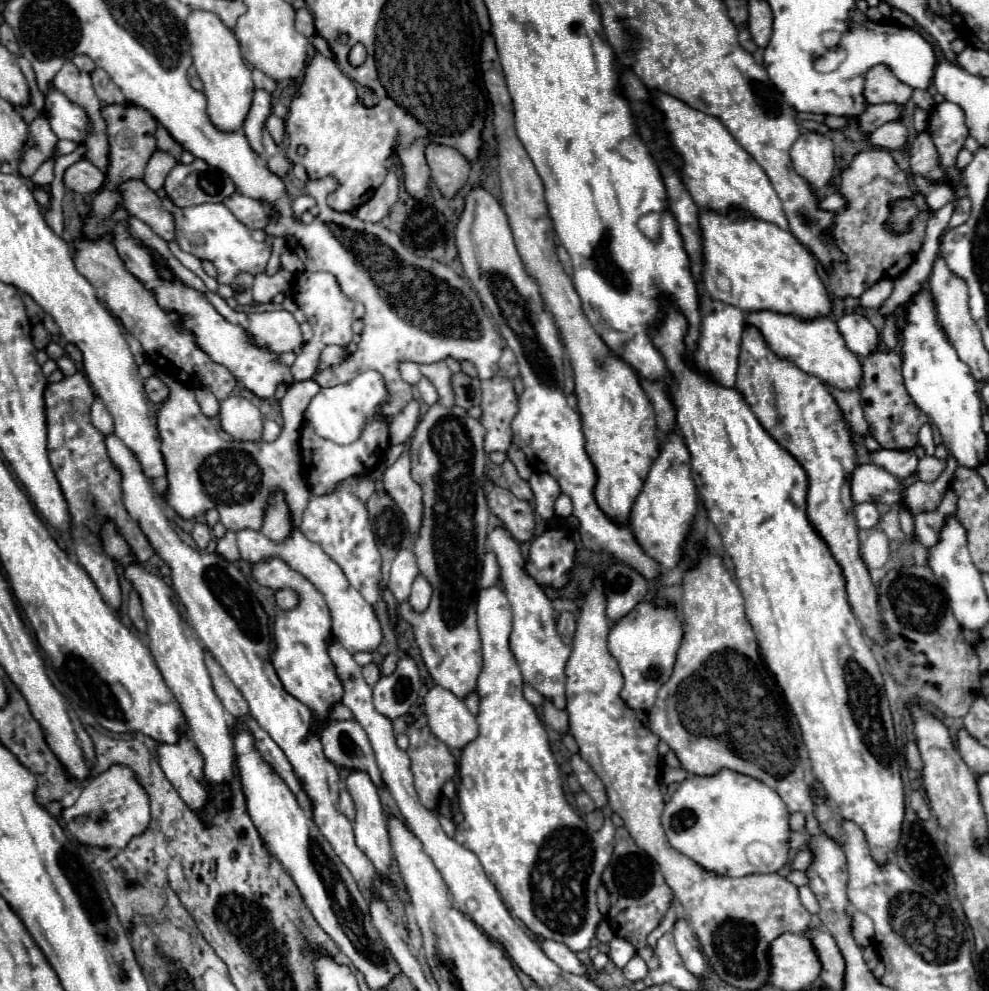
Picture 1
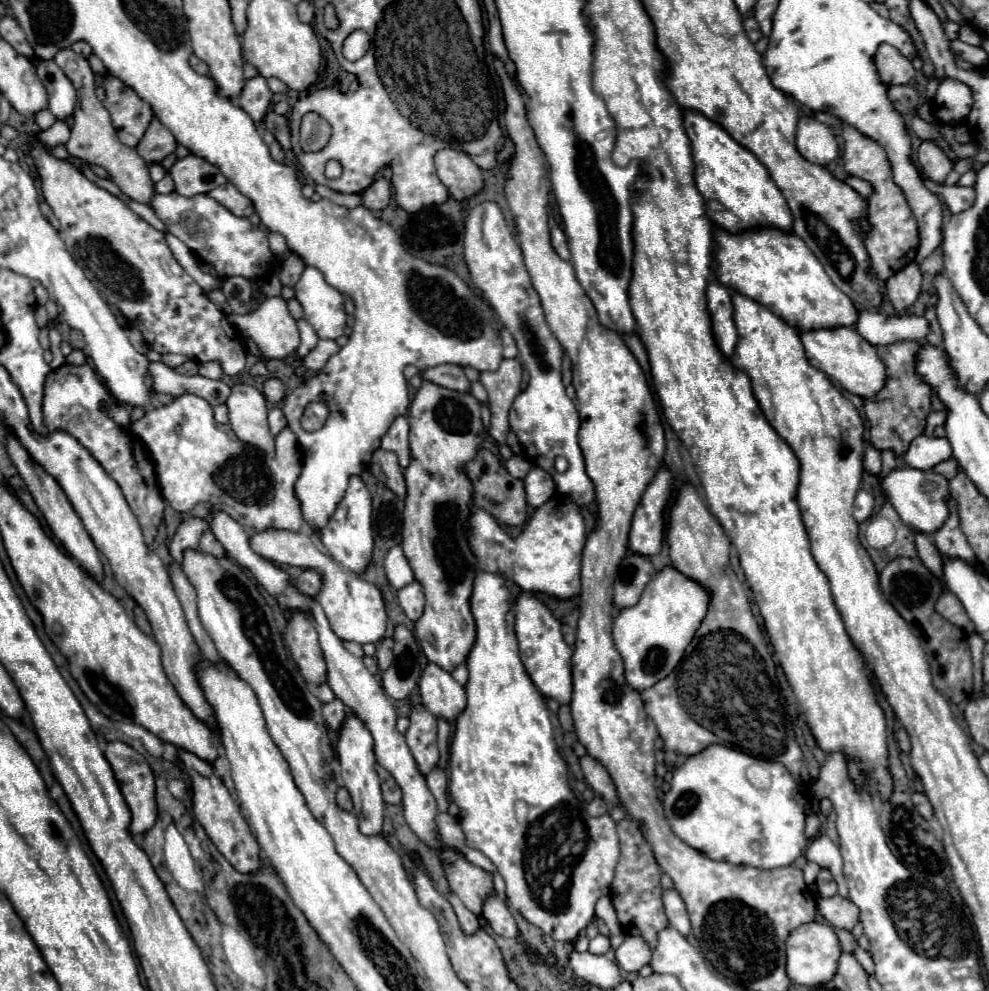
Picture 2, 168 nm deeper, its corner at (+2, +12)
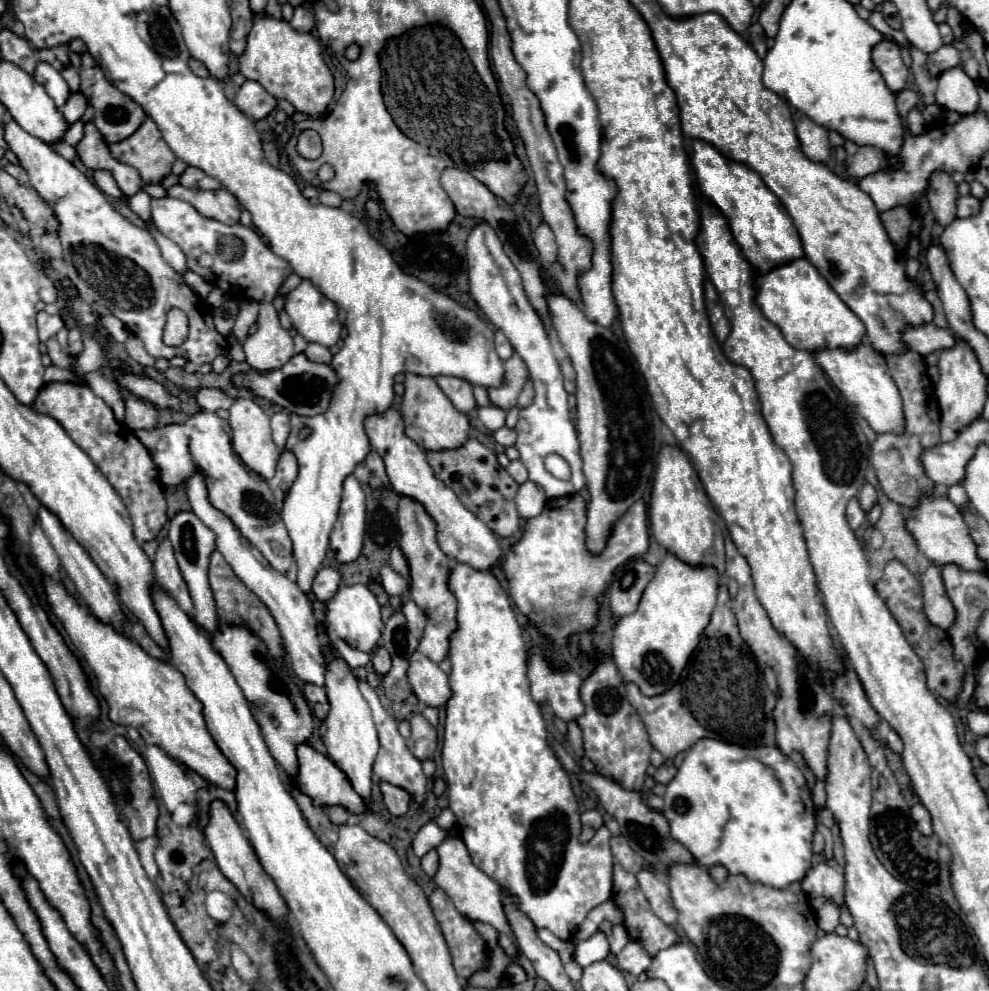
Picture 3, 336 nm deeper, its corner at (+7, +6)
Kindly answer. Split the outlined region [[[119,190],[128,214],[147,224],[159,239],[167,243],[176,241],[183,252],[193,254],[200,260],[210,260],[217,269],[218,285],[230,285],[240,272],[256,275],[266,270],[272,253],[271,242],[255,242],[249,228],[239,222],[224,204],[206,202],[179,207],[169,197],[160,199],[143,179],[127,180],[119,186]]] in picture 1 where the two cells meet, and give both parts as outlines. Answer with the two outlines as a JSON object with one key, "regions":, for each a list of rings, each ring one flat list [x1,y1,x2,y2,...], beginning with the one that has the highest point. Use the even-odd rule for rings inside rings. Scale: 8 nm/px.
{"regions":[[[143,179,127,180,119,186,123,207,132,216,147,224,159,239,176,241,175,218,165,209,162,199,147,187]],[[169,197,162,198,162,204,175,218,176,243,179,248,200,260,210,260,217,269,218,285,230,285,240,272,256,275,266,270,272,253,271,242,255,242,249,228,239,222,224,204,206,202,179,207]]]}

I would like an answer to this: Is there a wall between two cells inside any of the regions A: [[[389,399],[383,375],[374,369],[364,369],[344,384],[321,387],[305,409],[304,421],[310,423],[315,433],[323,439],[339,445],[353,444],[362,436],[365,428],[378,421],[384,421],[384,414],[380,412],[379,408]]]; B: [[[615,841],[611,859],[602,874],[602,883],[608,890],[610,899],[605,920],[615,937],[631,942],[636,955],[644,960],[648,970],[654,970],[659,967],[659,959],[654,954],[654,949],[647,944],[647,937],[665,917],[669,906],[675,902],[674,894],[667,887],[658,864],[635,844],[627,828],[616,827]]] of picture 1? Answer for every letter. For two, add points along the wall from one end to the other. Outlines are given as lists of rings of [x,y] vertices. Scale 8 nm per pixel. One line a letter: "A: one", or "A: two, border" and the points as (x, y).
A: one
B: one

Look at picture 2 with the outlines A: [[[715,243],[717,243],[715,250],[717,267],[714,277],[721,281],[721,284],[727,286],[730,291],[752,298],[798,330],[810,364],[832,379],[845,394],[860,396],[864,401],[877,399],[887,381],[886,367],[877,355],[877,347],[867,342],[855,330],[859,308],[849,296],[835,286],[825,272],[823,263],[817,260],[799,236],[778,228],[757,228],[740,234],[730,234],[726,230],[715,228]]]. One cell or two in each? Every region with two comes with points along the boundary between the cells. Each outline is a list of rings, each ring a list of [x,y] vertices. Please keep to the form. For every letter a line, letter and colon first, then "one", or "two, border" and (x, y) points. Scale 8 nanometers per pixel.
A: two, border (854, 327), (843, 325), (799, 332)

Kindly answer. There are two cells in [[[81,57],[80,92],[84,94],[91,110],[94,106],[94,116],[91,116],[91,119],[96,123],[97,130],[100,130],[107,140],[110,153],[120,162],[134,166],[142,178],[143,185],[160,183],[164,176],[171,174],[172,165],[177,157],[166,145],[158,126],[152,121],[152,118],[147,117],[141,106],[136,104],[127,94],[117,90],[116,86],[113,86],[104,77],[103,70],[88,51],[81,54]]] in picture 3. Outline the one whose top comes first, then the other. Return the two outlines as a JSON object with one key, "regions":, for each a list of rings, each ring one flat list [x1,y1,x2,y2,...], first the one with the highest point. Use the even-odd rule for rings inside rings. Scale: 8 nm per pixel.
{"regions":[[[86,51,81,54,81,66,79,68,80,73,80,92,84,94,88,106,92,110,94,106,94,116,91,116,93,122,96,123,97,130,104,135,107,143,116,144,116,142,123,142,126,138,130,138,132,134,136,133,136,130,142,126,147,115,142,110,141,106,136,104,132,98,129,98,127,94,120,92,113,86,108,79,104,77,103,70,94,61,94,58]],[[150,117,130,138,110,144,109,149,114,158,138,170,143,185,160,183,164,176,171,174,172,165,177,160]]]}

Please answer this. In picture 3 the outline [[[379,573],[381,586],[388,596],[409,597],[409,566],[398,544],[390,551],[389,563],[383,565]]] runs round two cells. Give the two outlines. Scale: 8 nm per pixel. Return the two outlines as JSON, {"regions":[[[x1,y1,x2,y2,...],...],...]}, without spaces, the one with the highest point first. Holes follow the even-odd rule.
{"regions":[[[398,544,390,551,389,566,392,566,398,574,402,574,407,581,410,581,409,566]],[[389,563,383,565,379,573,381,586,388,596,399,596,401,599,409,597,409,581,402,574,398,574,392,566,389,566]]]}

